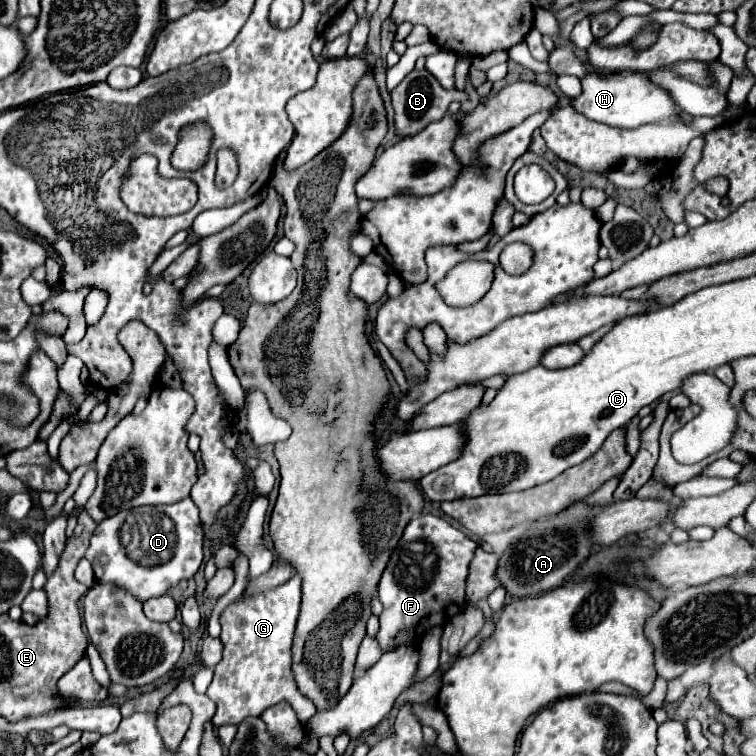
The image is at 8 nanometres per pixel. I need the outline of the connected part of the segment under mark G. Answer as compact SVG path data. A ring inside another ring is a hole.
M292 576L286 584L262 594L242 594L220 614L220 640L224 644L224 654L214 668L214 680L206 692L216 704L216 714L212 716L214 728L224 724L240 724L248 716L260 716L266 708L282 700L292 704L303 724L316 713L317 709L311 700L282 690L296 688L292 676L292 638L300 614L300 586L302 578Z

